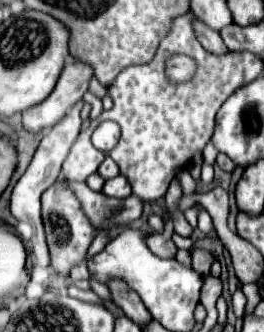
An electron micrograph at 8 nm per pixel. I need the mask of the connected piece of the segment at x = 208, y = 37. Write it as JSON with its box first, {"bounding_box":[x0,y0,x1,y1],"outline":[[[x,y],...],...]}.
{"bounding_box":[193,17,229,55],"outline":[[[193,17],[193,29],[195,29],[195,37],[199,39],[199,43],[201,43],[207,51],[217,53],[217,55],[223,55],[223,53],[229,51],[229,49],[225,47],[225,43],[223,43],[221,35],[219,35],[217,31],[213,31],[213,29],[207,29],[207,25],[203,25],[197,17]]]}

